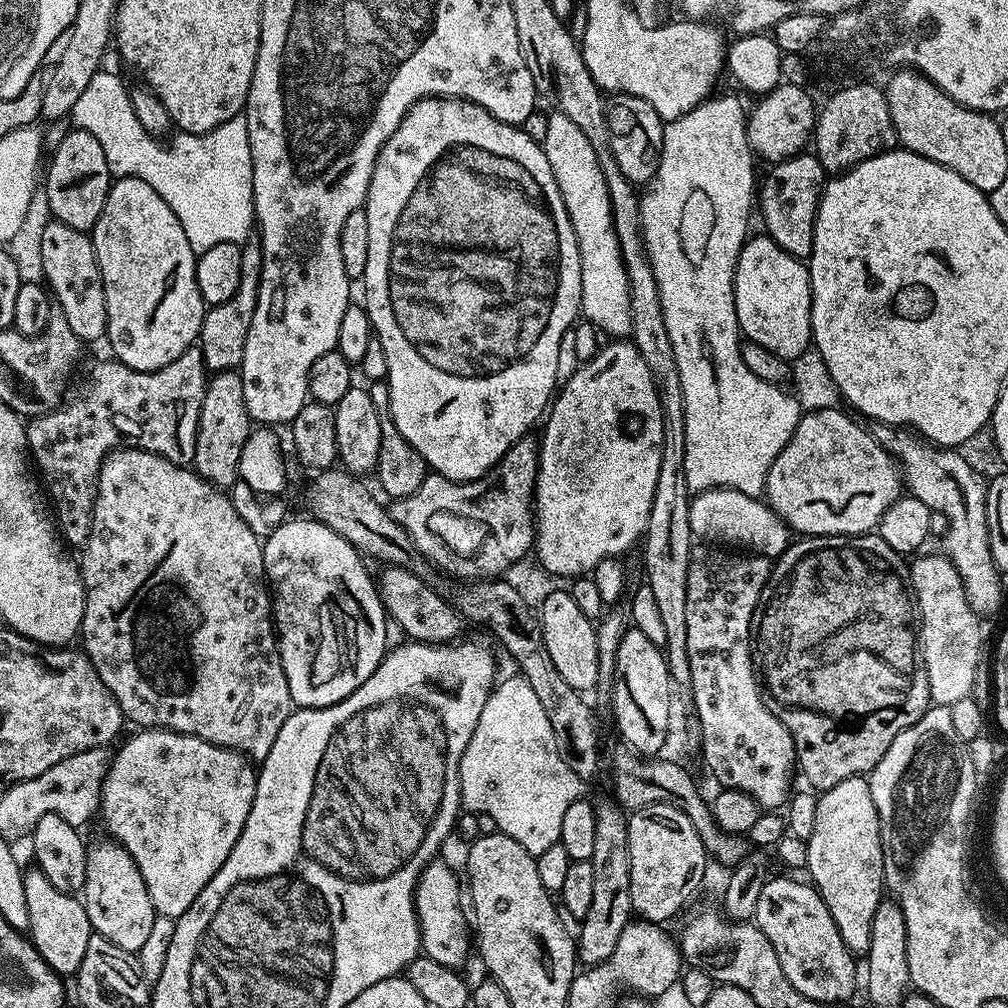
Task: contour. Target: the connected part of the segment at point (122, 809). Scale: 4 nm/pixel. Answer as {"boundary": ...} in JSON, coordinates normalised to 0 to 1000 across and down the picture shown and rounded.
{"boundary":[[[139,724],[136,727],[136,730],[129,731],[119,743],[117,741],[114,743],[111,760],[103,774],[101,811],[103,810],[104,817],[111,824],[110,832],[122,839],[133,851],[133,855],[145,875],[149,895],[155,901],[156,906],[174,911],[180,909],[185,903],[188,903],[192,891],[196,891],[196,887],[200,887],[200,883],[208,875],[208,871],[212,871],[212,867],[216,867],[216,863],[220,863],[220,855],[224,855],[224,851],[228,851],[228,843],[232,843],[232,835],[236,835],[236,831],[244,819],[248,800],[252,796],[256,766],[251,755],[239,746],[234,746],[231,742],[221,742],[215,738],[209,738],[195,730],[186,730],[180,726],[166,724]]]}

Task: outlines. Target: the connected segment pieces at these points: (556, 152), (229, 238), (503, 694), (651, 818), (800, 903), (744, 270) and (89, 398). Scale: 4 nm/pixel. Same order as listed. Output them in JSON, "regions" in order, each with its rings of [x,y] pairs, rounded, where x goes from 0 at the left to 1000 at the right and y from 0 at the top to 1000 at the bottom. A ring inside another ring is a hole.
{"regions":[[[[558,110],[547,112],[542,121],[542,137],[538,142],[542,161],[550,173],[550,183],[558,192],[562,212],[575,249],[577,292],[575,308],[578,316],[583,316],[591,325],[604,329],[604,334],[619,335],[627,328],[625,319],[625,292],[622,270],[615,254],[614,238],[607,222],[606,198],[603,195],[601,177],[590,156],[584,138]]],[[[100,69],[93,73],[93,77],[89,77],[89,85],[85,85],[84,91],[77,96],[77,101],[73,101],[69,118],[74,126],[93,133],[93,137],[97,137],[97,141],[101,141],[101,149],[105,153],[105,165],[111,170],[112,176],[136,175],[137,177],[141,177],[141,181],[147,182],[155,189],[157,196],[161,196],[161,200],[165,200],[165,204],[169,204],[169,208],[173,208],[177,220],[181,220],[181,228],[185,228],[185,236],[188,240],[188,248],[192,248],[197,252],[208,248],[208,244],[216,244],[216,240],[238,242],[246,237],[252,226],[252,195],[250,192],[250,158],[248,157],[248,133],[246,132],[245,115],[239,113],[228,117],[224,121],[220,121],[220,125],[216,125],[207,131],[199,131],[197,133],[179,131],[176,134],[176,139],[167,148],[163,148],[159,144],[162,142],[156,136],[145,133],[145,129],[141,129],[141,124],[137,122],[137,117],[133,114],[133,105],[131,104],[128,84],[119,83],[118,77],[113,72]]],[[[515,669],[498,675],[482,692],[482,700],[478,700],[478,709],[474,711],[474,720],[470,720],[470,728],[458,748],[456,796],[465,807],[480,812],[485,810],[495,824],[501,825],[524,846],[534,850],[538,843],[546,843],[546,839],[555,837],[558,811],[565,801],[565,796],[576,793],[577,776],[573,768],[562,760],[562,752],[558,752],[554,744],[550,724],[546,724],[546,712],[542,712],[542,704],[538,704],[538,696],[534,696],[526,677],[522,677]]],[[[643,798],[623,810],[625,839],[625,891],[628,906],[634,912],[658,918],[671,909],[679,896],[689,887],[698,873],[698,860],[704,850],[698,844],[692,823],[685,819],[685,812],[664,798]]],[[[759,872],[756,887],[752,890],[752,903],[748,910],[751,921],[764,931],[764,938],[768,938],[768,946],[772,946],[772,954],[776,954],[776,963],[780,970],[800,990],[825,998],[832,992],[841,992],[849,984],[849,956],[846,945],[835,935],[835,927],[831,927],[831,919],[819,903],[819,895],[814,891],[805,876],[797,877],[794,873],[766,873]]],[[[753,233],[738,239],[730,261],[732,323],[741,336],[787,359],[806,341],[806,277],[797,257],[773,246],[762,233]]],[[[196,343],[184,347],[177,355],[173,355],[173,359],[169,359],[169,363],[161,363],[152,369],[133,367],[114,355],[107,355],[104,361],[99,361],[92,367],[91,382],[84,393],[77,394],[72,401],[64,400],[51,409],[45,409],[27,422],[28,447],[46,481],[56,519],[68,541],[82,542],[87,539],[87,531],[91,528],[91,497],[95,495],[95,473],[109,446],[120,442],[140,444],[164,452],[169,458],[180,462],[190,460],[202,383],[206,380],[206,374],[200,347]]]]}

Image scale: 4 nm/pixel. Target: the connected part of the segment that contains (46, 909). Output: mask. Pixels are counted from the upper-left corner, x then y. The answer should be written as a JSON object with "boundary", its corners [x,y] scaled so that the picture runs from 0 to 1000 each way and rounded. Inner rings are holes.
{"boundary":[[[32,859],[24,865],[26,879],[26,903],[28,904],[27,928],[42,950],[61,969],[67,970],[81,958],[85,946],[85,935],[92,929],[91,916],[82,896],[72,886],[58,883],[42,863]]]}

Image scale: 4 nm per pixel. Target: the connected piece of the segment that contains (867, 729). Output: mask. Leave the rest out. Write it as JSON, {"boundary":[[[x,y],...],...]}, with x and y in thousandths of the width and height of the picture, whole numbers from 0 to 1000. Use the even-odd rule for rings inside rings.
{"boundary":[[[858,530],[856,532],[798,532],[785,537],[784,543],[777,548],[776,551],[769,553],[766,561],[766,568],[762,571],[762,579],[760,581],[762,587],[756,587],[754,597],[758,598],[757,602],[757,617],[756,626],[754,627],[754,643],[758,645],[760,651],[760,671],[763,671],[762,681],[766,682],[767,689],[778,702],[769,702],[767,708],[778,717],[784,724],[786,735],[790,737],[790,756],[792,759],[793,769],[798,769],[804,777],[805,781],[810,784],[818,782],[826,782],[831,780],[831,776],[835,776],[839,772],[847,772],[848,770],[857,770],[864,767],[867,760],[871,760],[871,756],[875,756],[875,748],[879,748],[879,744],[883,744],[883,736],[887,736],[887,732],[891,732],[891,728],[895,728],[895,724],[899,724],[903,720],[907,720],[907,716],[911,716],[911,712],[915,712],[915,708],[923,701],[923,691],[921,689],[921,670],[919,665],[911,654],[911,623],[910,615],[911,608],[905,590],[905,564],[902,557],[898,555],[894,549],[889,548],[883,542],[879,542],[879,538],[871,530]],[[790,548],[798,548],[790,556]],[[794,702],[799,702],[802,706],[811,706],[813,710],[794,710]]]}

